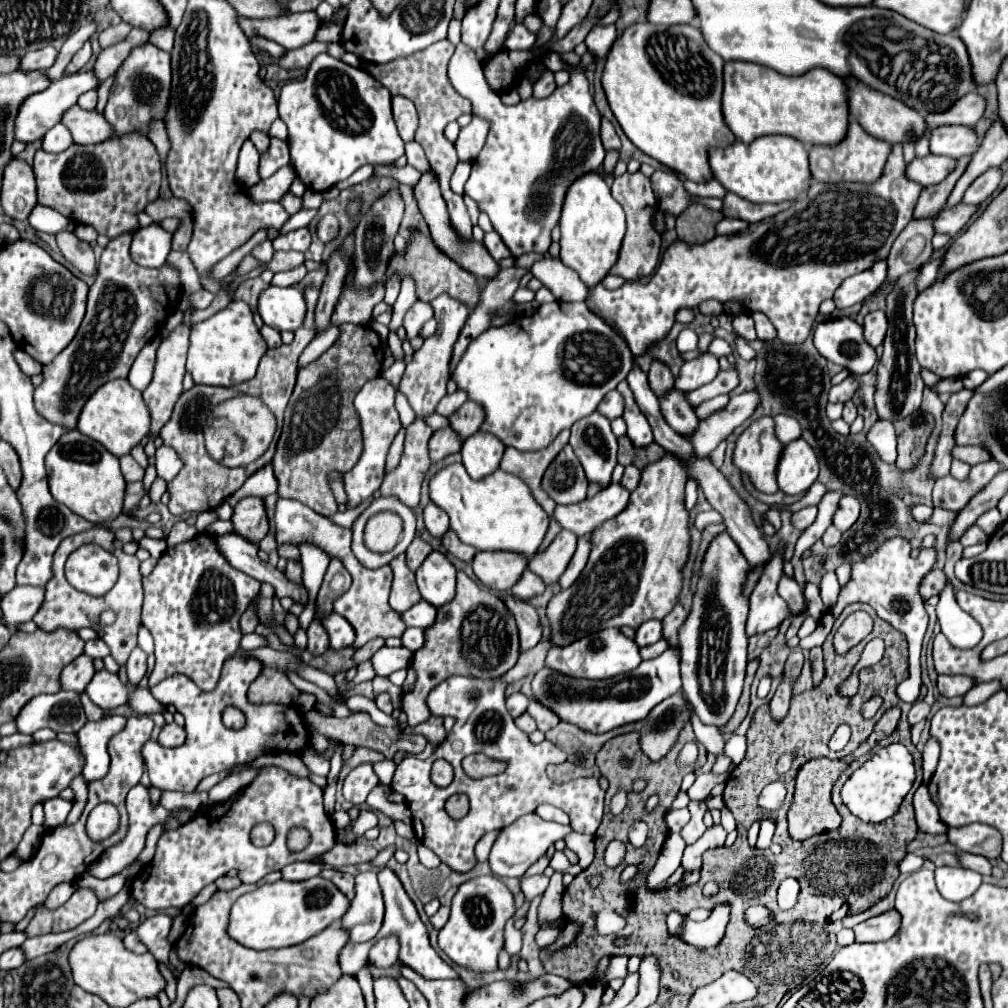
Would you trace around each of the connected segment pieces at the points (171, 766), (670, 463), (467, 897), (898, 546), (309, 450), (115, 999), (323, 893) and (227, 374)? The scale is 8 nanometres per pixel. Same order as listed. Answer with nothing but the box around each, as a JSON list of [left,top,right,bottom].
[[144,657,310,791],[548,453,690,645],[438,879,514,973],[800,537,936,703],[272,323,384,517],[70,933,166,1007],[226,877,350,949],[186,301,266,385]]

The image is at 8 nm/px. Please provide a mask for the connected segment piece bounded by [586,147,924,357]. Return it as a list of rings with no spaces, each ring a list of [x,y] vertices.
[[[892,147],[888,163],[884,165],[884,171],[876,183],[812,181],[812,187],[800,195],[794,207],[774,215],[772,219],[754,223],[742,233],[720,235],[700,245],[690,245],[682,239],[676,239],[663,252],[660,267],[652,277],[648,277],[646,283],[626,281],[616,291],[608,291],[602,285],[596,285],[590,293],[590,299],[586,299],[586,305],[596,317],[604,319],[624,337],[634,357],[644,355],[650,347],[668,335],[676,321],[678,309],[696,309],[706,299],[718,299],[722,303],[738,299],[748,311],[762,311],[776,327],[778,339],[782,343],[802,343],[812,331],[820,303],[824,299],[832,299],[834,291],[846,277],[870,269],[874,261],[886,259],[896,235],[900,235],[900,231],[912,221],[912,211],[924,187],[908,181],[904,177],[904,167],[906,163],[902,157],[902,147]]]

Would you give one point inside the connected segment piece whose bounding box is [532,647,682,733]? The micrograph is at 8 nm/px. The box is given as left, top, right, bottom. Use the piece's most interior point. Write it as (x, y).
(595, 706)

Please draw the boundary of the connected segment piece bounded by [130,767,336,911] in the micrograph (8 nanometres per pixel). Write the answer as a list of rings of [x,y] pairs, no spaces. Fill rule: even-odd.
[[[264,767],[260,775],[226,803],[204,807],[186,825],[164,833],[156,843],[152,863],[144,865],[130,883],[130,895],[146,909],[182,909],[206,885],[226,875],[230,869],[238,871],[242,883],[256,883],[272,871],[280,871],[294,861],[318,861],[336,845],[336,829],[322,805],[322,789],[310,779],[298,779],[280,767]],[[268,821],[274,825],[276,837],[268,847],[254,847],[250,843],[250,829],[256,823]],[[292,827],[306,827],[312,835],[310,845],[300,853],[286,849],[286,835]]]

